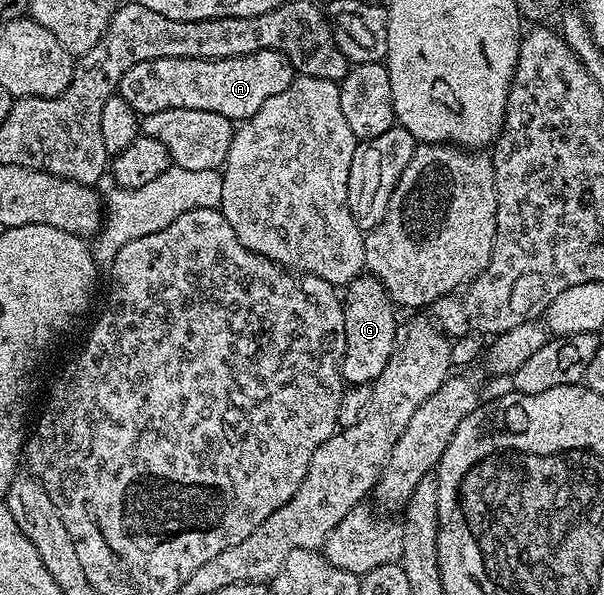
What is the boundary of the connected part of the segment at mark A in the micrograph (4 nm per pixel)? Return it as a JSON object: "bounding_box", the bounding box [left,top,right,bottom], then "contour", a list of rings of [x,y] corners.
{"bounding_box":[119,51,294,121],"contour":[[[278,51],[230,59],[152,59],[139,61],[123,73],[119,94],[141,117],[163,109],[207,109],[207,113],[223,113],[228,119],[244,121],[259,113],[263,101],[283,93],[294,77],[291,61]]]}

